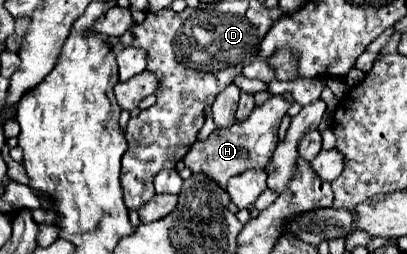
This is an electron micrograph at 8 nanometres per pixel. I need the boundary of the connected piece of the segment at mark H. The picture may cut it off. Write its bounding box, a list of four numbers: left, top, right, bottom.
[184,96,292,188]

